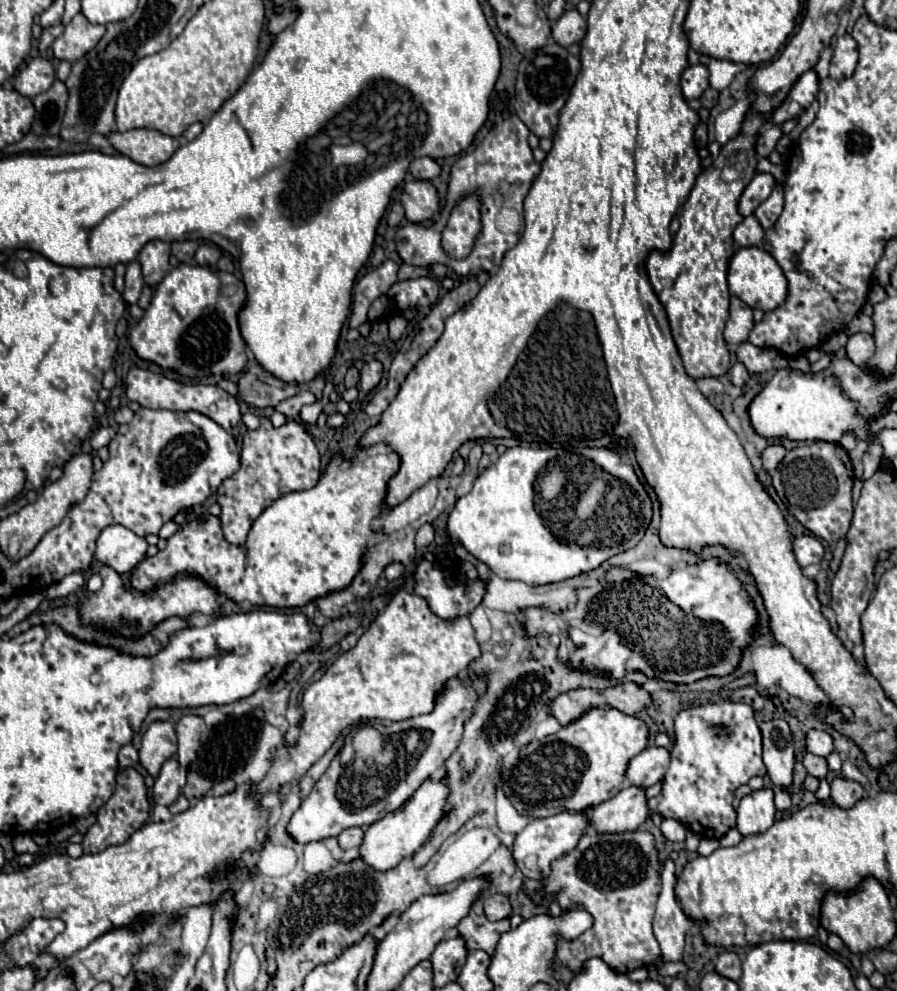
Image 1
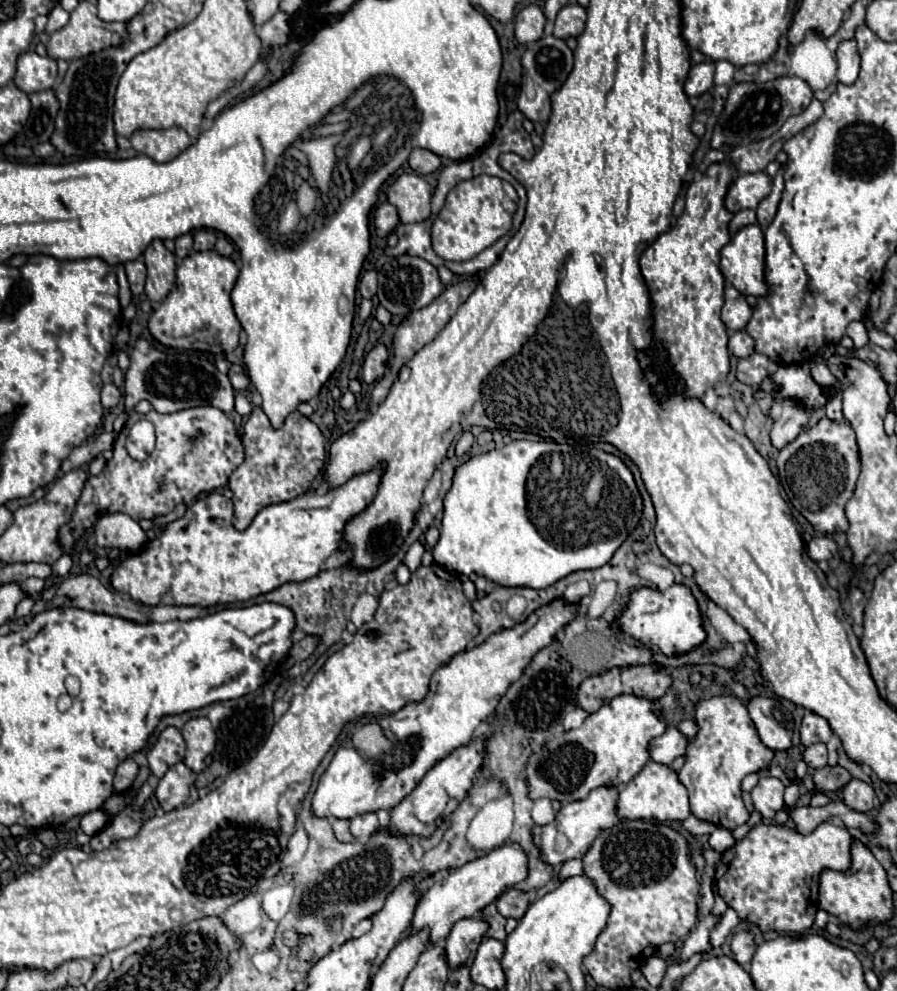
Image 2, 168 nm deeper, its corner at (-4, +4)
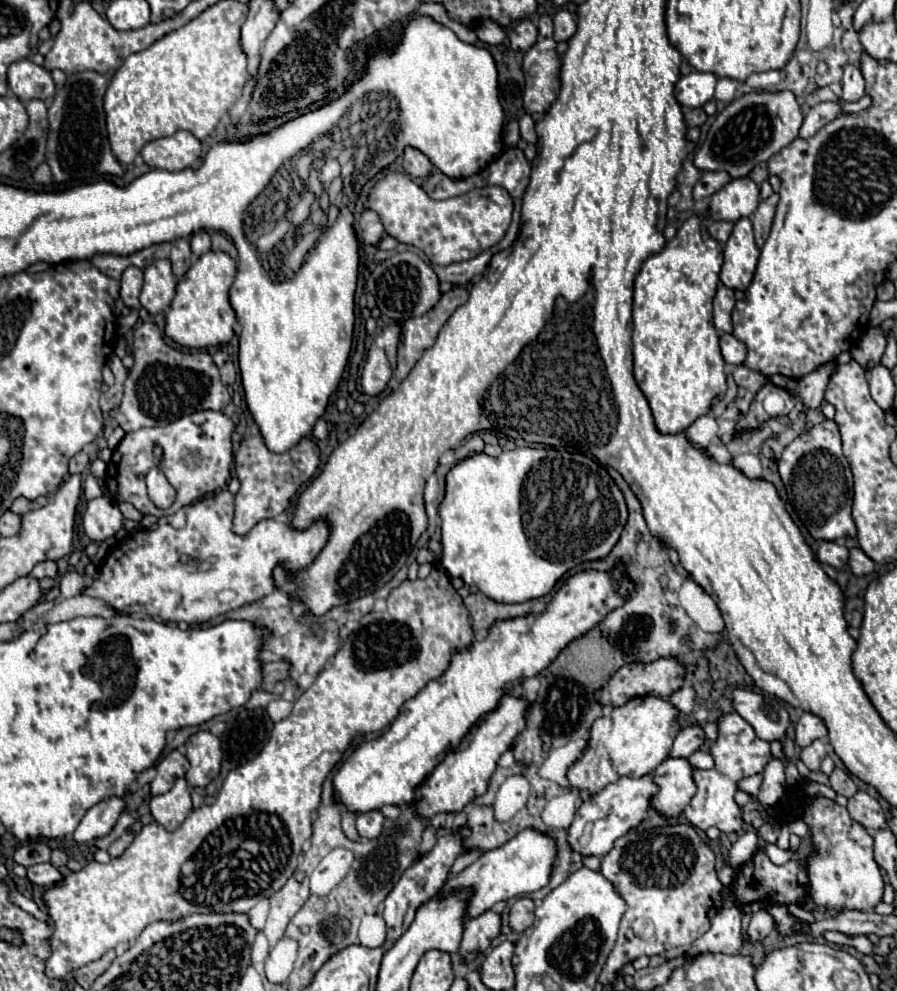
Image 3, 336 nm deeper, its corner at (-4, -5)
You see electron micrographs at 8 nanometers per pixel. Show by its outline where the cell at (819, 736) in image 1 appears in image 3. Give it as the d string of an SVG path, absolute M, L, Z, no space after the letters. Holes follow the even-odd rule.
M805 712L799 718L799 722L795 726L795 738L797 738L797 744L801 748L809 746L817 738L823 740L825 736L827 736L827 728L825 728L825 724L823 724L823 720L819 716L815 716L811 712Z

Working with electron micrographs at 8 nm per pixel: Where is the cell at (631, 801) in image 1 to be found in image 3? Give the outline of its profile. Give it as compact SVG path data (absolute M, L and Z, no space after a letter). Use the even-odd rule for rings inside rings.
M667 758L653 770L653 776L659 786L659 794L651 800L653 808L669 818L679 816L697 790L693 766L687 758Z

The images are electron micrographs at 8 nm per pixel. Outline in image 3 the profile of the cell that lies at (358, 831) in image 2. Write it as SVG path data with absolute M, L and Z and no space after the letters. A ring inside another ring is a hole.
M371 810L371 812L363 812L359 814L357 818L357 832L363 836L363 838L377 838L383 830L383 814L381 810Z

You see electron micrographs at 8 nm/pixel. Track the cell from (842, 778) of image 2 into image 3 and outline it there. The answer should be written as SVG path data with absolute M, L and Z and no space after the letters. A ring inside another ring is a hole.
M835 768L835 770L831 772L829 780L831 780L831 788L833 788L837 794L843 794L843 796L851 798L851 796L857 792L857 786L855 786L855 782L851 780L851 776L849 776L845 770L841 770L841 768Z

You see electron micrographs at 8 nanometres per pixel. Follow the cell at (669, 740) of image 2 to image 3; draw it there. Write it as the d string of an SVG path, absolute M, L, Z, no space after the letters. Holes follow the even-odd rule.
M691 724L687 728L683 728L671 748L671 756L673 758L687 758L691 756L695 750L699 750L705 742L705 732L699 724Z

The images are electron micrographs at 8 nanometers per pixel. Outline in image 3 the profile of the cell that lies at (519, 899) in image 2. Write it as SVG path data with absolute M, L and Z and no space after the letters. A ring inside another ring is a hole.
M519 898L515 904L513 904L513 908L511 908L511 912L509 912L509 924L511 924L511 928L515 930L515 932L523 932L523 930L527 930L531 924L533 924L533 912L535 912L535 904L533 904L533 900L531 898Z

